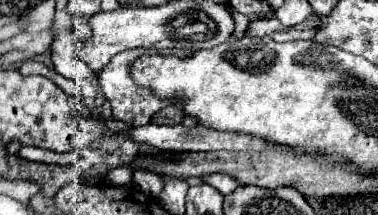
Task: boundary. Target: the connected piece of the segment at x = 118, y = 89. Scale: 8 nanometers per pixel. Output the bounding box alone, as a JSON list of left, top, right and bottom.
[99,49,169,125]

